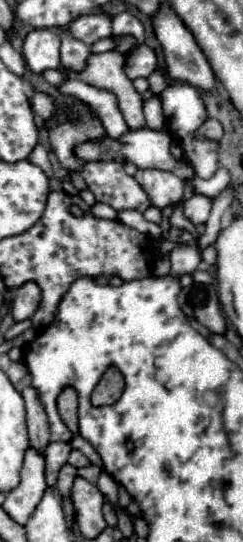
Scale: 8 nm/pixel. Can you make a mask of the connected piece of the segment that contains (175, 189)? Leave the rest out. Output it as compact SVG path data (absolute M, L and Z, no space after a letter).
M139 169L135 173L137 183L143 187L143 191L153 197L153 205L157 209L165 209L169 205L175 205L183 199L183 181L171 173L171 171L159 171L159 169Z

